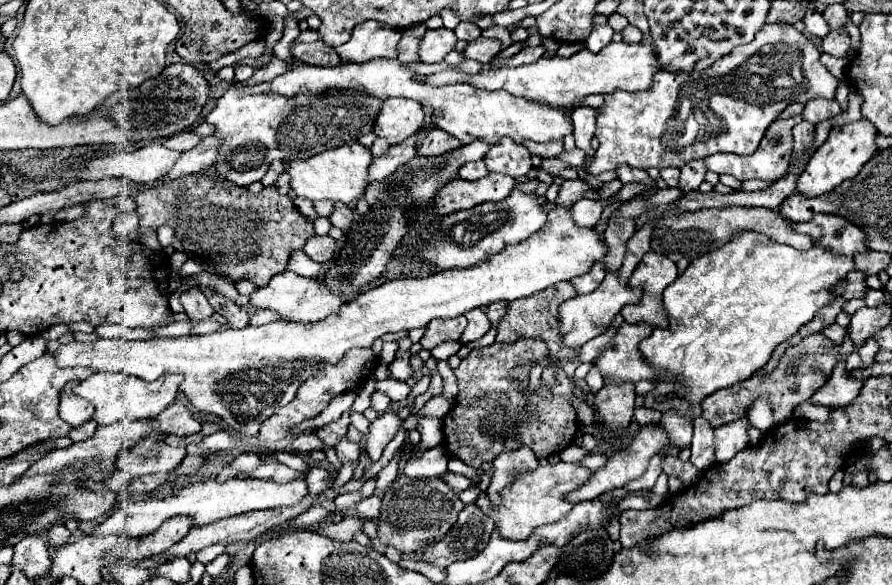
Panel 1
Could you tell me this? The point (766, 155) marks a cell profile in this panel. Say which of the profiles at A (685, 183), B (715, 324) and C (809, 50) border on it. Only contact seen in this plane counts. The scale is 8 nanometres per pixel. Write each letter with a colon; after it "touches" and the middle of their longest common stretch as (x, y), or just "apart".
A: touches (704, 165)
B: apart
C: touches (742, 154)

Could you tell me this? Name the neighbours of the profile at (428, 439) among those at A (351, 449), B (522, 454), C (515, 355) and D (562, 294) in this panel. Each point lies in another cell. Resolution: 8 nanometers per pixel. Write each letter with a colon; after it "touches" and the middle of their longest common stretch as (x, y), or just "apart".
A: apart
B: apart
C: touches (442, 429)
D: apart

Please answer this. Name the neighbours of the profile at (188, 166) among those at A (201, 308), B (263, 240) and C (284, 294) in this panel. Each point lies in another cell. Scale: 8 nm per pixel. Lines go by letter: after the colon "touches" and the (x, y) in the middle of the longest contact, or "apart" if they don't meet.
A: apart
B: touches (188, 174)
C: apart

